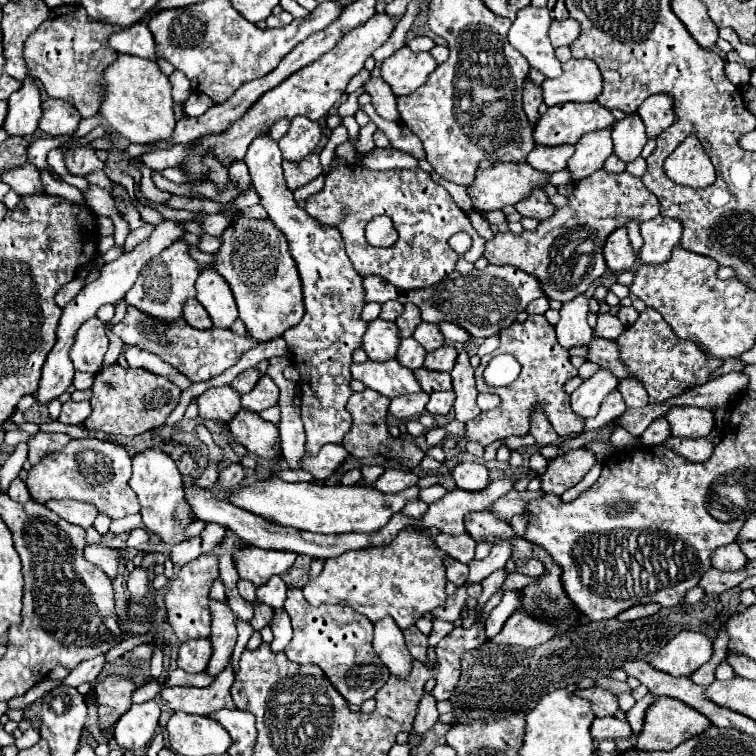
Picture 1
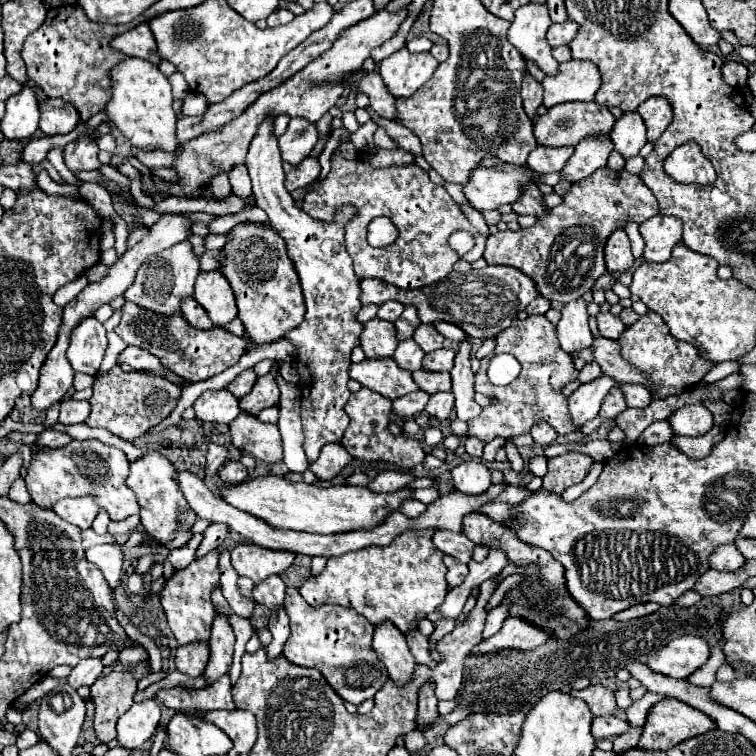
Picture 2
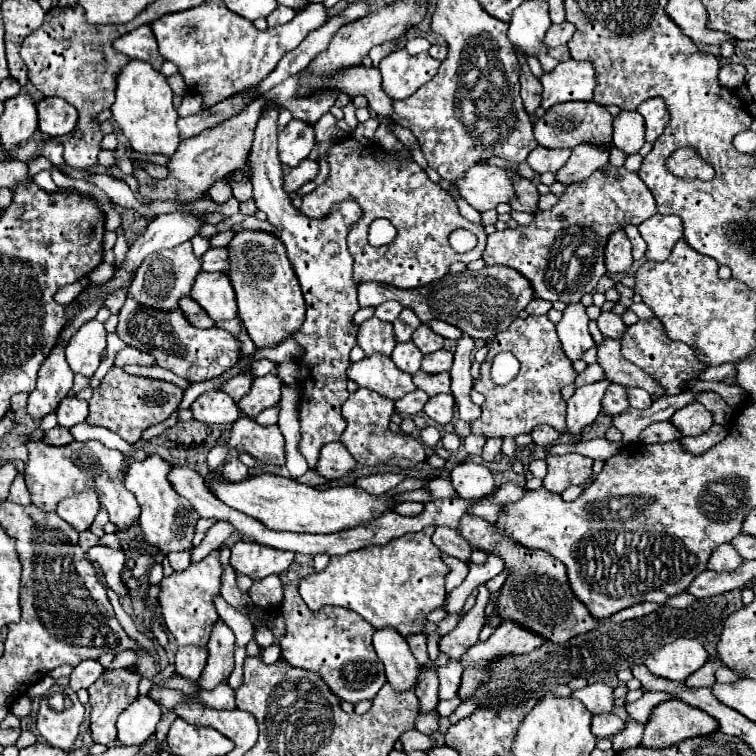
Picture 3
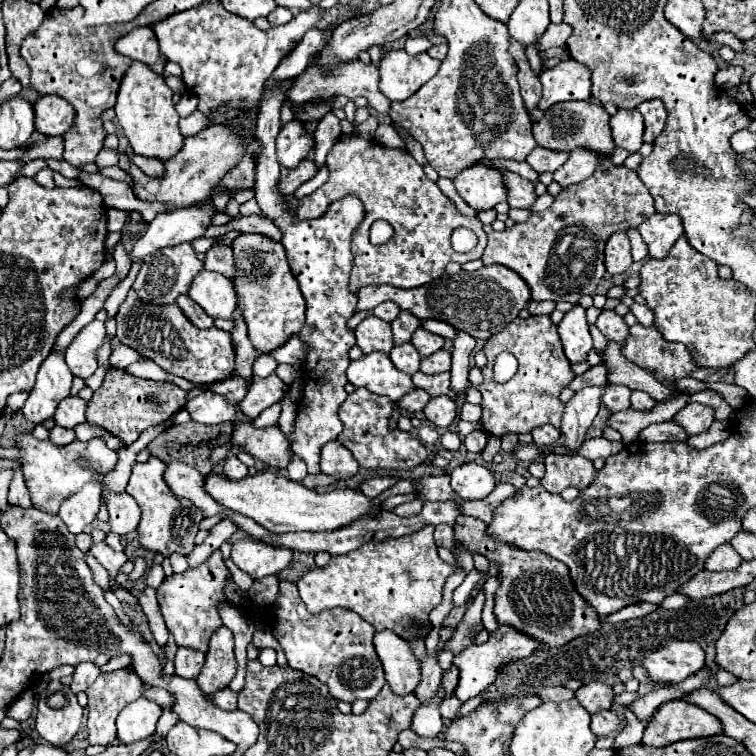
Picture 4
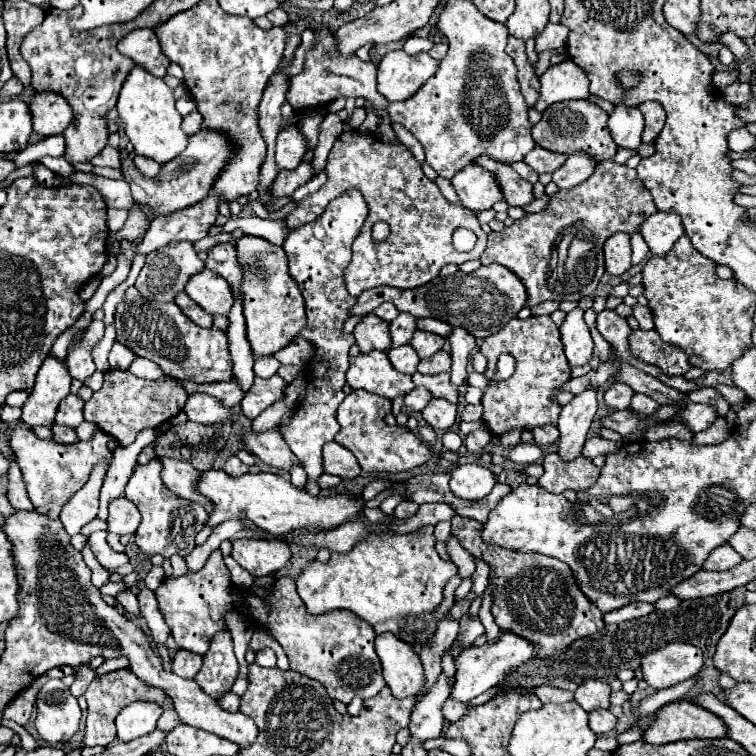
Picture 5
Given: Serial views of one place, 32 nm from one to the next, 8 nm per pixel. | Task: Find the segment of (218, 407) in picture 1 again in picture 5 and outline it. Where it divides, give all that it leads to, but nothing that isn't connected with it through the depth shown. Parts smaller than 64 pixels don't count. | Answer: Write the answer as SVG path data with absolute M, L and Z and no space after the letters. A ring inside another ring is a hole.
M192 394L184 406L184 412L192 422L200 424L218 424L232 418L232 408L226 408L210 394Z

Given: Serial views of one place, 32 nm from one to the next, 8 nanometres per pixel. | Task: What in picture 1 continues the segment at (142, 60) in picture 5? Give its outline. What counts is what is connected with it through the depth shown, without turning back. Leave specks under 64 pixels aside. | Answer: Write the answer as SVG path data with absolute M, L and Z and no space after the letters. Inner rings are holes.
M136 22L136 26L128 26L122 28L120 32L110 34L108 46L120 54L134 54L134 56L156 60L154 38L146 22Z

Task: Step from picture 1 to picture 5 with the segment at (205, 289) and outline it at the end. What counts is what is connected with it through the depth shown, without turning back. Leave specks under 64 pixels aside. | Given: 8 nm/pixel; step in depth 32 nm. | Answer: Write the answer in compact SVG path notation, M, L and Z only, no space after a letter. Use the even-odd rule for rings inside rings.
M204 268L200 274L192 278L192 282L188 282L186 294L212 316L228 318L234 304L234 294L230 284L220 274L208 268Z

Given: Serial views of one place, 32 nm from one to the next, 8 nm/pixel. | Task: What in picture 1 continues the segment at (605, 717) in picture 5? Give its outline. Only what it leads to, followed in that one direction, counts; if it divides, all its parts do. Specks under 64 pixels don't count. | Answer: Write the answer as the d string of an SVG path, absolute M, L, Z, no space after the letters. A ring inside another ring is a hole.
M596 718L592 722L592 728L590 728L590 734L596 742L600 740L630 740L634 734L632 734L632 728L626 720L618 720L618 718Z

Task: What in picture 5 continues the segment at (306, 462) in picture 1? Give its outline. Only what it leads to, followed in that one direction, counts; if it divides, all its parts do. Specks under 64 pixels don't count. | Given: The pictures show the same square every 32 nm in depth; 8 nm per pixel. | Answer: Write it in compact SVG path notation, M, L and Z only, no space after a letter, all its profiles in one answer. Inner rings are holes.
M330 442L328 446L324 446L322 456L324 456L322 466L326 474L340 476L342 480L348 480L360 474L360 464L356 462L356 458L350 454L350 450L340 446L338 442Z

